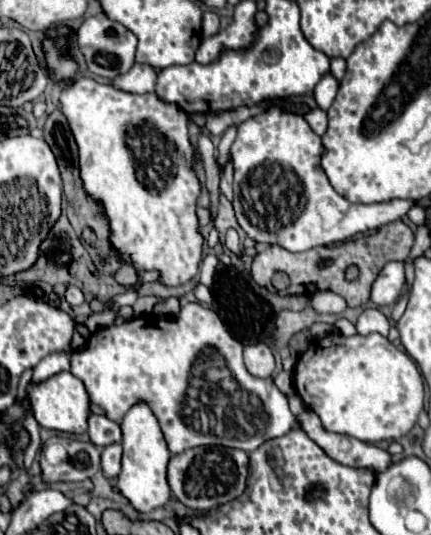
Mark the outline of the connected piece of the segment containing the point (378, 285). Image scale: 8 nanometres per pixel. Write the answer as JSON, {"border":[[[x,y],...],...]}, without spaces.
{"border":[[[391,261],[381,269],[379,277],[373,281],[371,301],[377,307],[395,305],[403,293],[403,287],[405,287],[405,263]]]}

